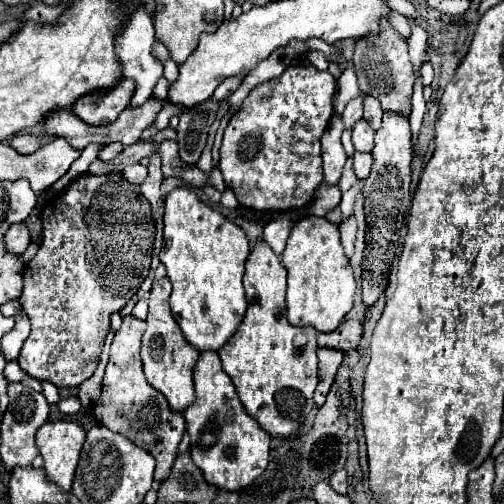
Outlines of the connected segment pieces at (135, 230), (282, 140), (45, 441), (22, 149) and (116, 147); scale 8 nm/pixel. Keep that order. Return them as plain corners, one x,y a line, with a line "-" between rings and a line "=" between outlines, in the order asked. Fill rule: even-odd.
111,172
111,174
105,174
105,176
91,176
91,174
85,174
83,178
75,180
69,190
65,194
57,194
51,198
49,202
49,208
43,208
41,210
41,220
43,220
43,240
41,240
41,246
35,254
35,258
25,266
25,272
23,272
23,278
25,278
25,288
23,288
23,294
19,296
19,302
21,302
21,308
25,310
25,314
29,316
31,320
31,334
29,338
25,340
23,348
21,348
21,354
17,358
21,370
25,374
29,374
31,378
37,378
37,380
47,380
51,384
55,384
57,388
73,388
73,386
79,386
81,382
85,382
87,378
91,378
91,374
95,372
97,368
97,362
99,362
99,356
101,356
101,350
103,350
103,344
105,344
105,336
111,328
111,314
119,312
131,298
133,294
139,290
139,286
143,284
143,280
147,278
149,274
149,264
151,264
151,246
149,242
155,240
155,234
151,238
151,226
155,224
153,222
153,216
151,216
151,206
147,202
147,198
141,194
139,186
137,184
129,184
123,174
119,172
-
123,240
129,240
133,244
129,244
129,252
131,254
125,254
129,256
125,262
123,262
=
313,64
287,66
281,76
267,80
249,92
241,108
229,120
219,148
219,170
241,206
255,212
285,212
301,210
311,202
313,192
323,182
319,138
333,116
333,96
335,78
329,72
319,72
=
71,420
47,422
41,430
37,430
35,442
45,460
47,476
65,492
71,490
85,434
85,428
=
17,134
17,136
9,142
9,146
15,148
19,154
31,154
31,152
35,152
37,148
41,148
41,144
43,144
43,140
41,140
39,136
33,136
33,134
=
107,144
107,146
103,146
103,148
99,150
99,158
101,158
103,162
109,162
109,160
113,160
121,150
123,150
123,144

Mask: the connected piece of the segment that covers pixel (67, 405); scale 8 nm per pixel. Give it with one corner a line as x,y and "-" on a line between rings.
65,398
65,400
61,400
59,402
59,410
63,412
63,414
69,414
69,416
73,416
73,414
77,414
79,410
81,410
81,402
79,402
79,398

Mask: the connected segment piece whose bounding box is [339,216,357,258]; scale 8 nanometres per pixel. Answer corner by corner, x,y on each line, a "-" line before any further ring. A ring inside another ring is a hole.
351,216
343,226
339,226
339,230
341,230
341,240
343,240
345,256
349,258
353,254
353,242
355,242
355,232
357,232
355,218

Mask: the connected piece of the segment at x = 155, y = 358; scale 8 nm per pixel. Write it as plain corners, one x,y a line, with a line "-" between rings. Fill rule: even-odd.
163,278
159,284
155,284
149,292
149,314
147,314
147,330
143,334
143,346
141,346
141,360
143,360
143,372
147,376
147,382
159,390
173,412
183,412
195,398
193,390
193,368
199,360
197,348
193,348
179,324
175,322
171,308
169,308
169,296
171,296
171,282
169,278

